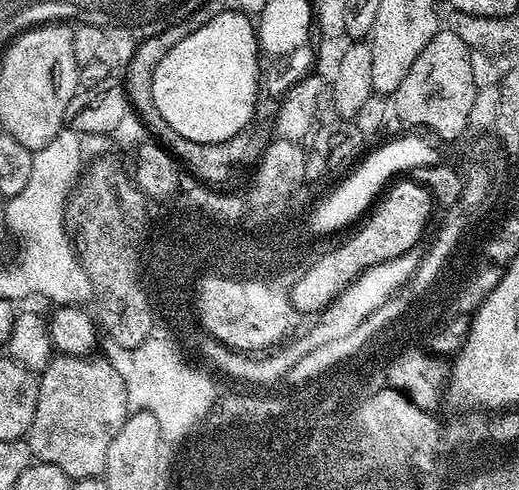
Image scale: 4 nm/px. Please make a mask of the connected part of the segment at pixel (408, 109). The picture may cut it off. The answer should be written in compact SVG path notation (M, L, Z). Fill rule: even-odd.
M441 28L434 39L422 47L418 59L414 59L410 71L406 71L406 79L402 79L395 93L391 94L390 105L395 120L400 123L405 120L420 121L422 129L425 125L432 125L444 136L455 134L464 125L472 102L473 74L469 58L470 53L465 52L458 35L450 28Z

